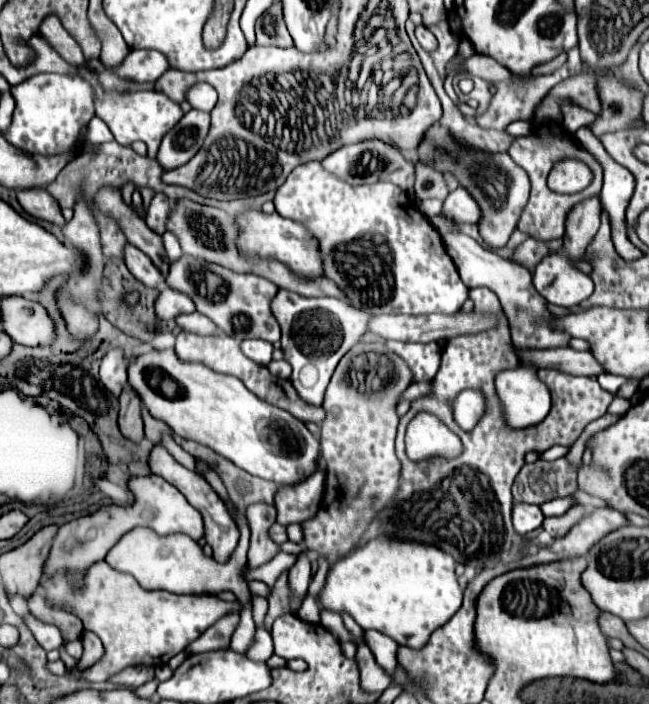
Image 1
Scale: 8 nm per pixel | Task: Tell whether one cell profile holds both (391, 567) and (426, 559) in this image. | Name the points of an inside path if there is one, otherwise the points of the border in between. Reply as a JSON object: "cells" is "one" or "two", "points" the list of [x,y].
{"cells":"one","points":[[409,563]]}

